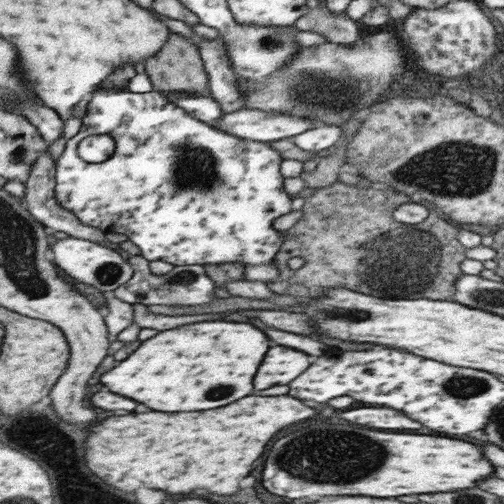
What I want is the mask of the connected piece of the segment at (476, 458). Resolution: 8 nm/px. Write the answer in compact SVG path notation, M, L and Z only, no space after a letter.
M306 420L298 430L272 444L264 462L262 484L268 492L292 500L308 496L396 498L472 488L492 472L492 464L470 442L428 434L376 432L358 424L316 424L314 420Z

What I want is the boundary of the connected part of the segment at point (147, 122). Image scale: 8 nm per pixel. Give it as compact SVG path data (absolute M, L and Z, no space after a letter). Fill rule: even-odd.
M96 90L94 96L89 96L86 102L88 102L87 113L82 118L82 125L78 133L67 140L64 151L56 161L55 197L62 208L72 212L82 224L101 229L104 233L118 229L114 226L130 226L130 230L124 230L124 234L130 238L138 234L138 242L134 244L140 248L141 255L147 261L162 260L182 266L182 264L222 264L222 262L234 262L234 260L244 262L244 264L259 265L274 260L284 242L285 232L276 231L272 224L276 218L292 212L292 196L285 191L285 176L282 176L280 171L283 158L277 150L270 148L268 143L244 140L226 134L211 124L196 120L196 117L190 116L183 108L172 104L160 91L152 90L146 94L134 94L134 92L124 92L124 90ZM93 134L106 134L114 139L115 149L111 154L112 158L95 164L84 162L79 157L77 151L79 142Z

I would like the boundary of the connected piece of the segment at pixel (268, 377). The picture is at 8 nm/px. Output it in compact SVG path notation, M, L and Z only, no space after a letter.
M272 346L254 378L254 390L266 390L278 384L290 384L294 378L298 378L310 364L314 356L308 356L304 352L286 348L286 346Z

